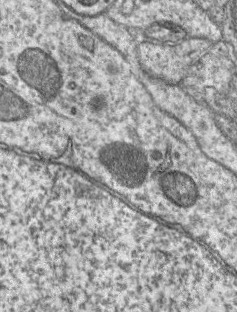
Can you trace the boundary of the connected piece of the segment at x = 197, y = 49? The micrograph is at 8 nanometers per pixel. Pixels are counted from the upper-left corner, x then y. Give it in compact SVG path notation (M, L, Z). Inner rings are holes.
M186 37L178 43L139 39L138 55L143 69L168 83L180 85L188 70L211 48L206 38Z

